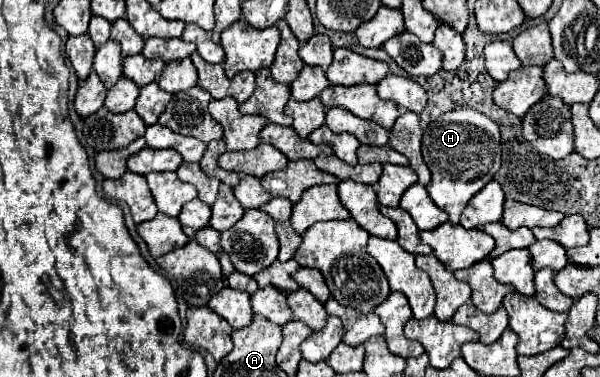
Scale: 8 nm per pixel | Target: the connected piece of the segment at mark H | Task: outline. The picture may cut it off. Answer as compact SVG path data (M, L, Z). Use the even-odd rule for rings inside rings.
M453 109L449 113L443 113L437 121L433 121L425 131L423 131L423 159L433 175L431 185L427 185L429 197L435 201L439 209L443 209L449 215L449 221L453 225L459 223L461 211L467 207L469 199L475 197L499 171L501 167L501 137L499 137L499 127L495 121L485 117L479 111L473 109Z

